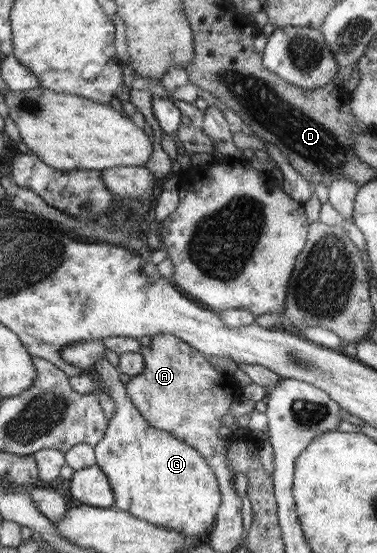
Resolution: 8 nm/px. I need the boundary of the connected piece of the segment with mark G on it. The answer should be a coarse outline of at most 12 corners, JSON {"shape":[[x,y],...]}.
{"shape":[[95,361],[116,408],[69,495],[187,537],[213,527],[217,475],[151,427],[122,372]]}

